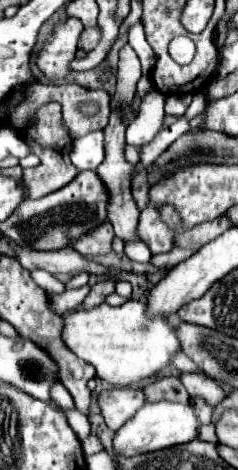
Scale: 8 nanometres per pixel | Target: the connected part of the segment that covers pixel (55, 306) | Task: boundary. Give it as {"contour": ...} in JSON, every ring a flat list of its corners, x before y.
{"contour":[[83,286,83,288,77,288,77,290,65,290,61,294,49,294,49,308,55,312,55,314,65,314,67,310,71,308,77,308,83,298,89,294,89,286]]}

